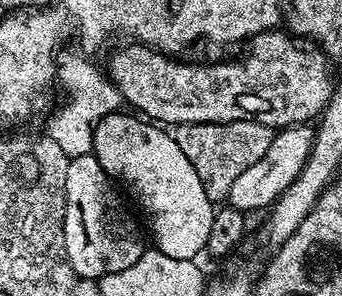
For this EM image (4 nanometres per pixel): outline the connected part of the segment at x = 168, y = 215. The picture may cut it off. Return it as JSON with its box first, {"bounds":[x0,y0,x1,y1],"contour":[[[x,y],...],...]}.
{"bounds":[92,110,216,260],"contour":[[[124,110],[111,112],[96,123],[92,130],[92,152],[102,170],[113,181],[124,183],[148,211],[158,251],[170,258],[196,260],[199,252],[208,247],[210,228],[216,217],[214,202],[206,198],[194,166],[190,166],[190,158],[182,154],[182,146],[174,142],[171,131],[147,118],[126,113]]]}

